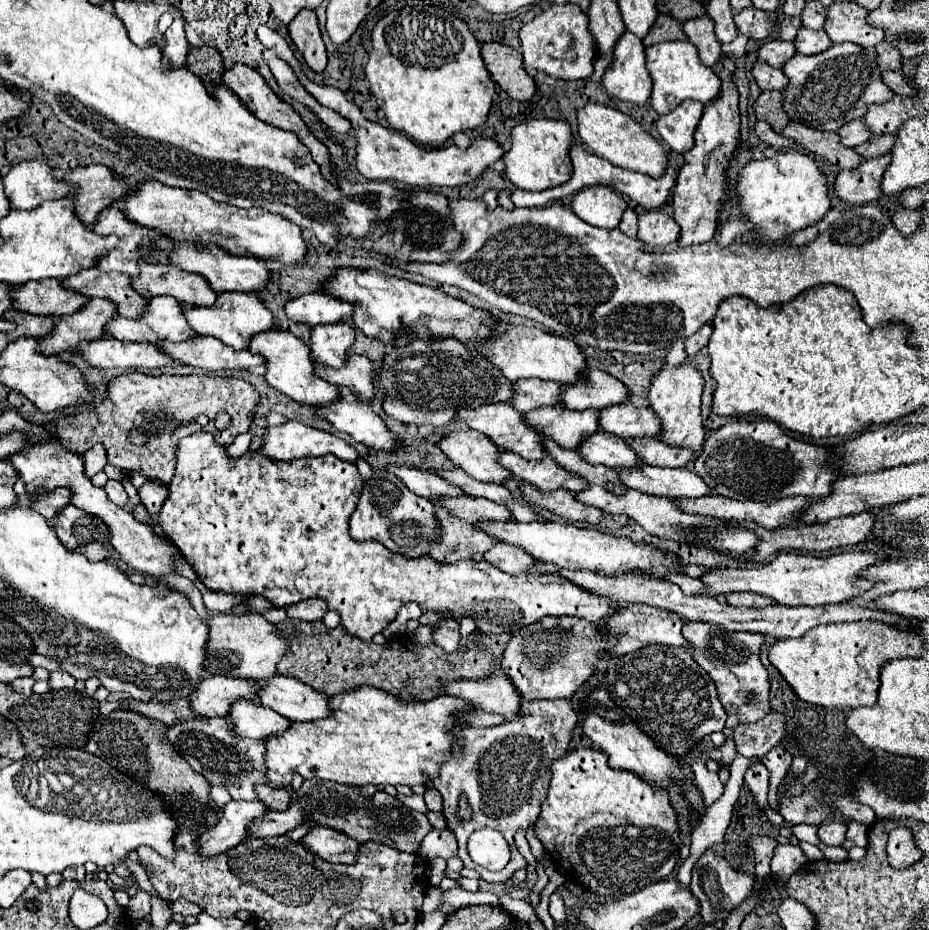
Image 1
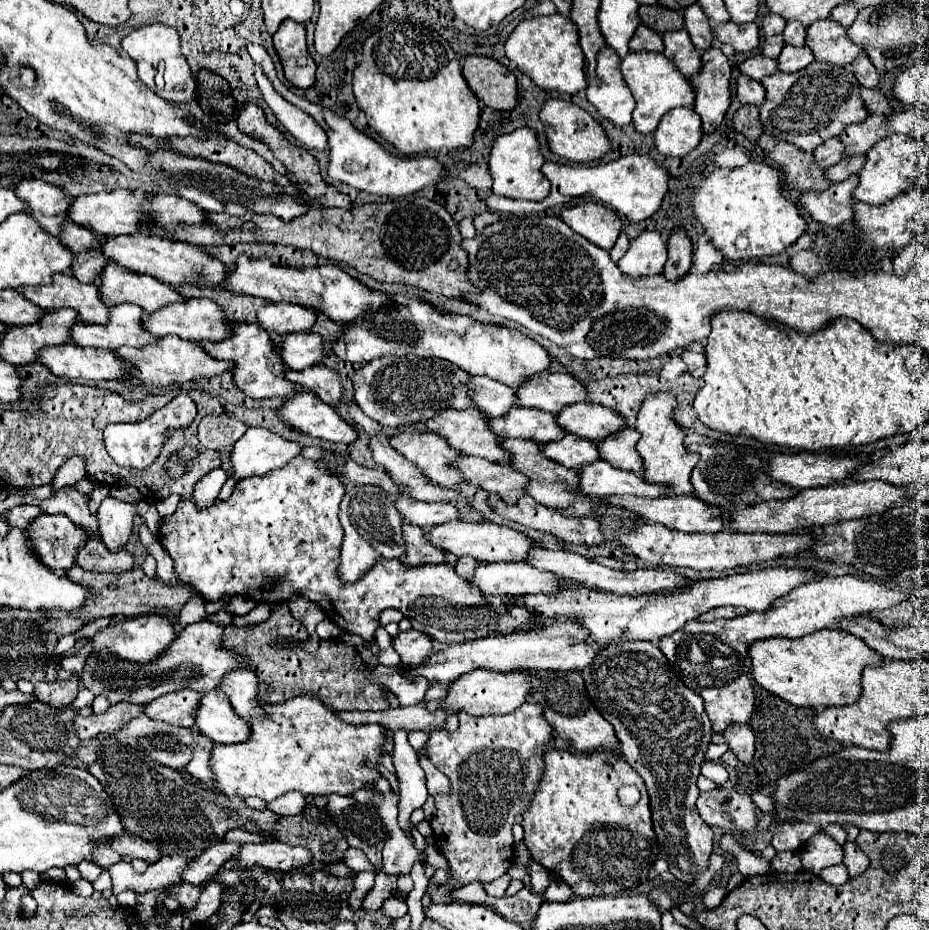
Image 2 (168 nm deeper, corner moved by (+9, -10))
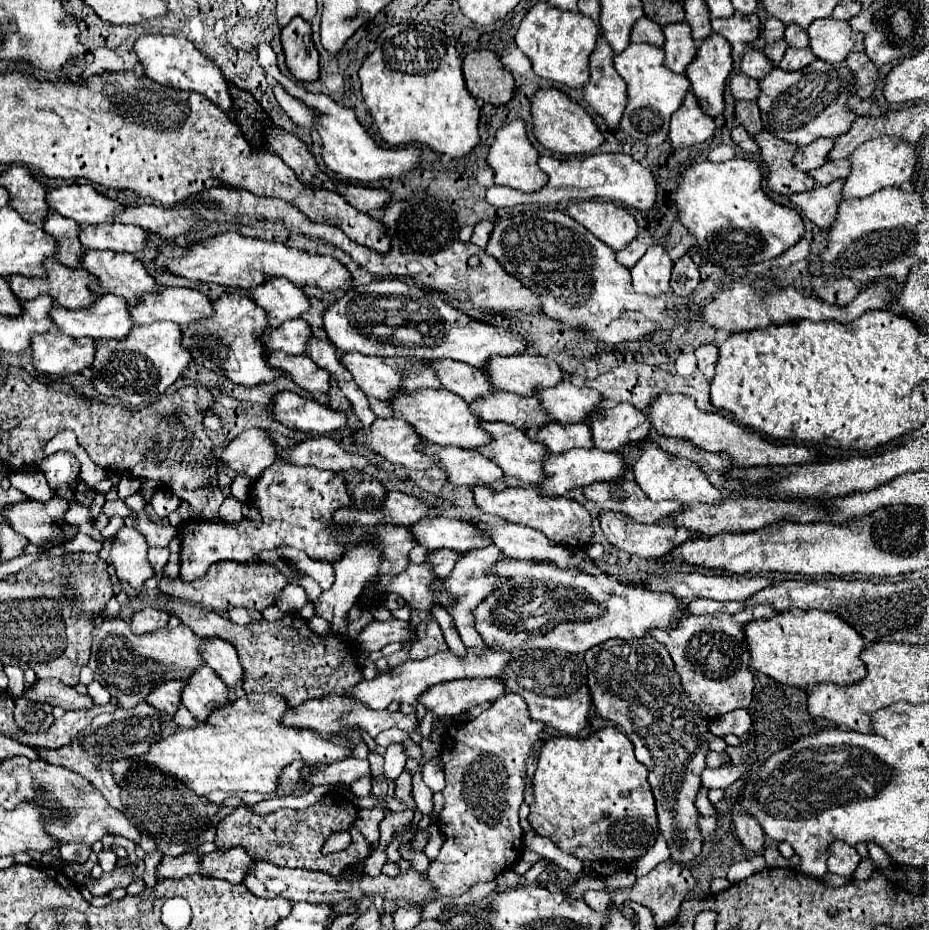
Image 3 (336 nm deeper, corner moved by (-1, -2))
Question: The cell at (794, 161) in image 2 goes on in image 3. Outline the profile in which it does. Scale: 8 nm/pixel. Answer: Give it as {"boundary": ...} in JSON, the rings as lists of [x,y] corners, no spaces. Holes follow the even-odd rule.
{"boundary":[[[767,130],[759,132],[755,136],[755,142],[759,144],[761,158],[767,164],[765,180],[771,192],[791,196],[795,192],[809,192],[815,186],[809,174],[795,170],[791,164],[791,158],[797,148],[795,144],[787,144]]]}

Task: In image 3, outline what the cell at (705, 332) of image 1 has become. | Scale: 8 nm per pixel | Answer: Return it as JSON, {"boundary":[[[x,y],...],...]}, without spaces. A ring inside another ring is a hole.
{"boundary":[[[713,344],[701,346],[701,348],[695,350],[695,356],[697,356],[697,362],[699,362],[699,370],[705,370],[709,364],[717,362],[717,348]]]}

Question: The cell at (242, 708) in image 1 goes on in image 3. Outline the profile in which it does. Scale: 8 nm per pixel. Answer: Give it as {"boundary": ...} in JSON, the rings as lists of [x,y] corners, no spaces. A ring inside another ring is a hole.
{"boundary":[[[209,666],[197,668],[185,682],[187,684],[181,692],[181,702],[199,722],[207,720],[211,710],[229,702],[227,686]]]}

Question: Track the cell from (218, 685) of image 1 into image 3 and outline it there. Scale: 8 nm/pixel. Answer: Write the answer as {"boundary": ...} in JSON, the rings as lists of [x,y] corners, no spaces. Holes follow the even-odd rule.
{"boundary":[[[183,680],[163,682],[157,688],[153,688],[153,692],[145,698],[145,702],[151,704],[153,708],[159,708],[161,712],[173,714],[177,710],[177,704],[181,702],[181,690],[183,690],[183,686],[185,686]]]}

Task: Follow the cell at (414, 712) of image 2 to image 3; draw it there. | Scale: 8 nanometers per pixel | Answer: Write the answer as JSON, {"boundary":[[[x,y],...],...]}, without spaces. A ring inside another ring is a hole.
{"boundary":[[[329,694],[329,696],[321,696],[321,698],[313,698],[301,706],[289,706],[281,718],[283,726],[289,728],[307,728],[307,730],[317,730],[317,732],[327,732],[327,734],[339,734],[339,730],[347,726],[361,726],[365,728],[373,738],[377,734],[381,734],[387,728],[399,728],[405,732],[411,732],[419,726],[417,716],[415,714],[401,714],[401,712],[387,712],[387,710],[371,710],[359,702],[353,700],[345,700],[345,696],[337,696],[337,694]]]}

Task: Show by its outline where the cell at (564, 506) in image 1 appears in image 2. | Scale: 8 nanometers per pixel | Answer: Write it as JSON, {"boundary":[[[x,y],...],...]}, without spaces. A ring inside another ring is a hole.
{"boundary":[[[491,494],[489,500],[487,500],[487,504],[489,504],[499,516],[503,516],[503,518],[515,520],[515,522],[525,524],[525,526],[535,528],[535,530],[549,532],[549,534],[553,534],[553,536],[557,536],[557,538],[561,538],[561,540],[567,540],[567,542],[587,544],[587,546],[603,544],[603,542],[605,542],[605,534],[603,534],[603,530],[601,530],[599,520],[589,518],[589,516],[587,516],[587,518],[565,518],[565,516],[561,516],[561,514],[557,514],[557,512],[553,512],[553,510],[541,506],[541,504],[537,504],[531,496],[521,496],[521,498],[517,500],[517,504],[509,506],[509,504],[505,504],[497,494]]]}

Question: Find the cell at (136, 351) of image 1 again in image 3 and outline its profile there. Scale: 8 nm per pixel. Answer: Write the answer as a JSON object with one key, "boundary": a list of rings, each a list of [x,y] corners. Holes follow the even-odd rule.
{"boundary":[[[59,330],[31,336],[33,366],[45,376],[75,374],[93,362],[93,354],[95,342],[89,338],[71,338]]]}

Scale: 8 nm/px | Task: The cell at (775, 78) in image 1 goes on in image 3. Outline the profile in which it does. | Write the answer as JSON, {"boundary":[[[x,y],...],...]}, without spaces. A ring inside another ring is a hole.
{"boundary":[[[737,74],[731,78],[729,82],[729,90],[733,94],[735,100],[755,100],[757,94],[759,94],[759,86],[757,86],[757,80],[745,76],[745,74]]]}

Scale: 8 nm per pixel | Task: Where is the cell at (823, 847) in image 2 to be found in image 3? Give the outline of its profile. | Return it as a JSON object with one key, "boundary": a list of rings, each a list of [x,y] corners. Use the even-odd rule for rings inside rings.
{"boundary":[[[835,842],[831,844],[829,848],[829,872],[831,874],[837,874],[837,876],[845,876],[845,878],[851,878],[857,864],[861,862],[861,856],[857,854],[857,850],[845,842]]]}

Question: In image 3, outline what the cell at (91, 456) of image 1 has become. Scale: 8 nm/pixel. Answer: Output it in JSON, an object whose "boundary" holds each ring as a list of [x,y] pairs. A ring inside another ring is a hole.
{"boundary":[[[57,452],[45,456],[39,464],[39,470],[45,474],[49,486],[55,490],[59,486],[71,486],[79,476],[79,460],[69,452]]]}

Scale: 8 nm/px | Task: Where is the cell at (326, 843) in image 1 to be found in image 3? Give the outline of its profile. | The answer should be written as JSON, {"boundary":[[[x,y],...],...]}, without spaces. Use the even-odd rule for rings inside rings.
{"boundary":[[[241,846],[231,848],[229,852],[211,852],[201,856],[201,874],[211,878],[221,878],[231,884],[241,884],[247,874],[247,868],[255,862],[249,858]]]}

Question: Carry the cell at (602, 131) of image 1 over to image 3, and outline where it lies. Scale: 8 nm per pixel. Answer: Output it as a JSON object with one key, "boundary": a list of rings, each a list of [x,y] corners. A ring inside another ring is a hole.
{"boundary":[[[541,88],[531,96],[533,134],[543,148],[559,154],[585,154],[603,144],[603,134],[597,130],[591,116],[563,92],[555,88]]]}

